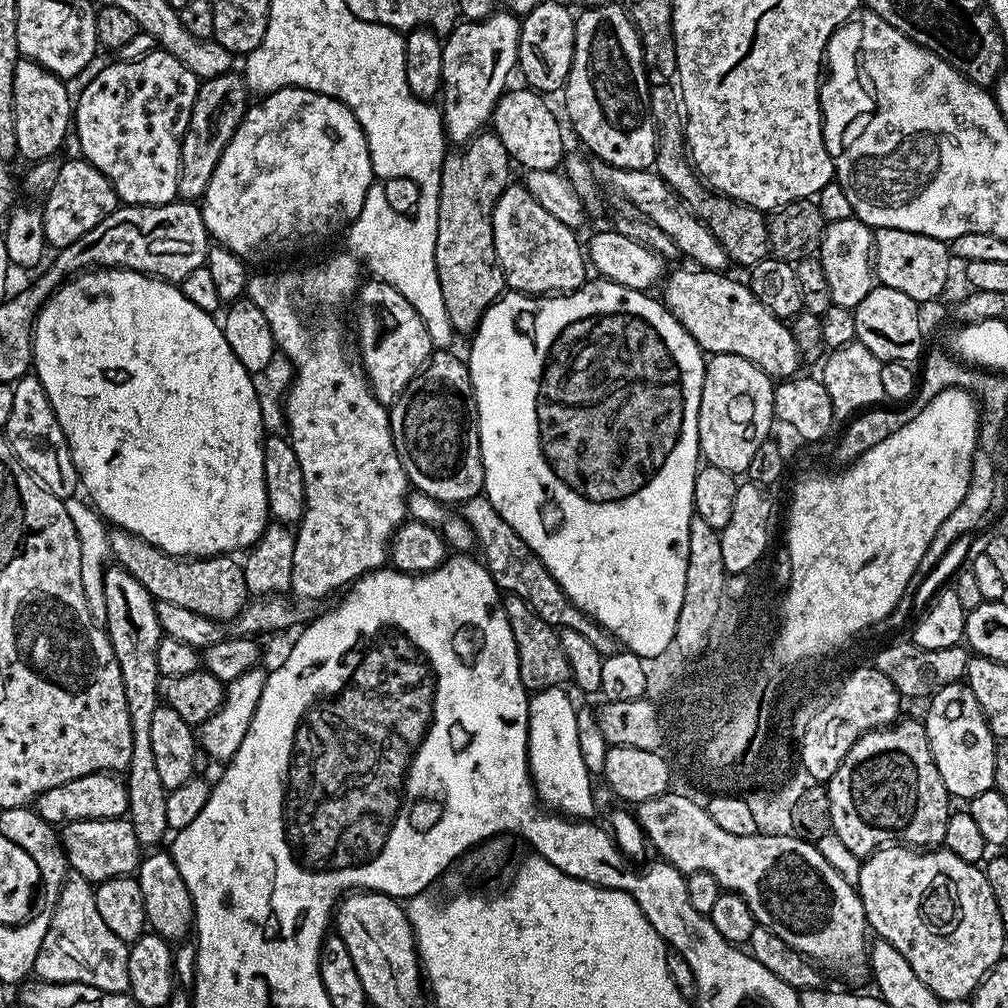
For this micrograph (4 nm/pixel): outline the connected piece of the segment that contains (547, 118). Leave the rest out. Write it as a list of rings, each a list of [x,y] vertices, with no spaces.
[[[527,86],[519,87],[505,91],[504,95],[500,97],[495,110],[492,111],[491,131],[496,133],[496,137],[500,139],[502,146],[506,146],[509,157],[515,163],[517,160],[521,164],[521,169],[559,169],[566,156],[564,132],[560,129],[560,124],[556,121],[551,106],[544,101],[547,99],[541,93]]]

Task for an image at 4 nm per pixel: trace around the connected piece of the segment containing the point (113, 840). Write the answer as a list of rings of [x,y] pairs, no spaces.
[[[94,818],[63,825],[59,829],[60,845],[73,873],[86,878],[93,886],[110,878],[133,875],[139,869],[142,849],[134,838],[134,826],[127,818]]]

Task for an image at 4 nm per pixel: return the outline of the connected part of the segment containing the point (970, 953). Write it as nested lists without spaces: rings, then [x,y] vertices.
[[[885,846],[879,848],[871,856],[863,857],[860,865],[860,877],[855,887],[860,893],[860,901],[868,919],[869,929],[873,933],[876,932],[875,935],[879,939],[890,942],[890,946],[894,946],[894,950],[898,950],[898,954],[902,954],[902,958],[906,958],[906,962],[910,962],[914,974],[918,974],[918,978],[922,978],[922,982],[926,982],[926,986],[930,986],[932,993],[942,1002],[967,1001],[982,982],[985,974],[1005,955],[1006,937],[1002,934],[1002,914],[998,914],[998,902],[994,902],[994,890],[990,890],[990,882],[984,877],[984,868],[970,862],[962,862],[962,858],[958,858],[958,854],[947,850],[917,850],[912,846]]]

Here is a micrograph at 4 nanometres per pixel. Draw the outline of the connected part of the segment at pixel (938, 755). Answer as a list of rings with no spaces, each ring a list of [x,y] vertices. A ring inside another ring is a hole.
[[[967,683],[951,684],[938,690],[927,701],[928,717],[923,717],[924,733],[928,736],[930,750],[934,762],[938,766],[938,774],[942,774],[942,782],[946,786],[949,797],[961,796],[964,802],[974,799],[978,794],[990,790],[994,782],[994,750],[996,740],[988,729],[986,718],[978,706],[978,698],[974,698]]]

